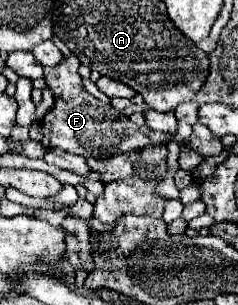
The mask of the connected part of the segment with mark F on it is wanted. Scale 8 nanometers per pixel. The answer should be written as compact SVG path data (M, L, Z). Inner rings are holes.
M77 56L63 58L57 66L45 68L45 82L55 94L53 110L43 116L43 146L45 148L57 146L61 150L79 154L83 158L109 158L119 152L141 150L147 146L167 144L169 140L173 140L173 136L167 136L163 132L153 132L147 126L137 128L119 110L87 94L81 86L81 76L77 70L79 70Z

